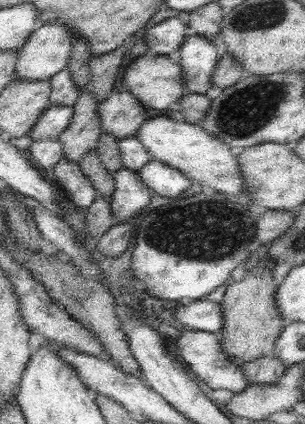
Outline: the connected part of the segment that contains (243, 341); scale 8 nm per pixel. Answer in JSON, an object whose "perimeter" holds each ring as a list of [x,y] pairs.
{"perimeter":[[[261,263],[259,267],[245,271],[239,281],[229,283],[224,290],[221,305],[221,351],[239,364],[255,360],[271,353],[281,332],[281,315],[275,305],[275,288],[272,269]]]}

